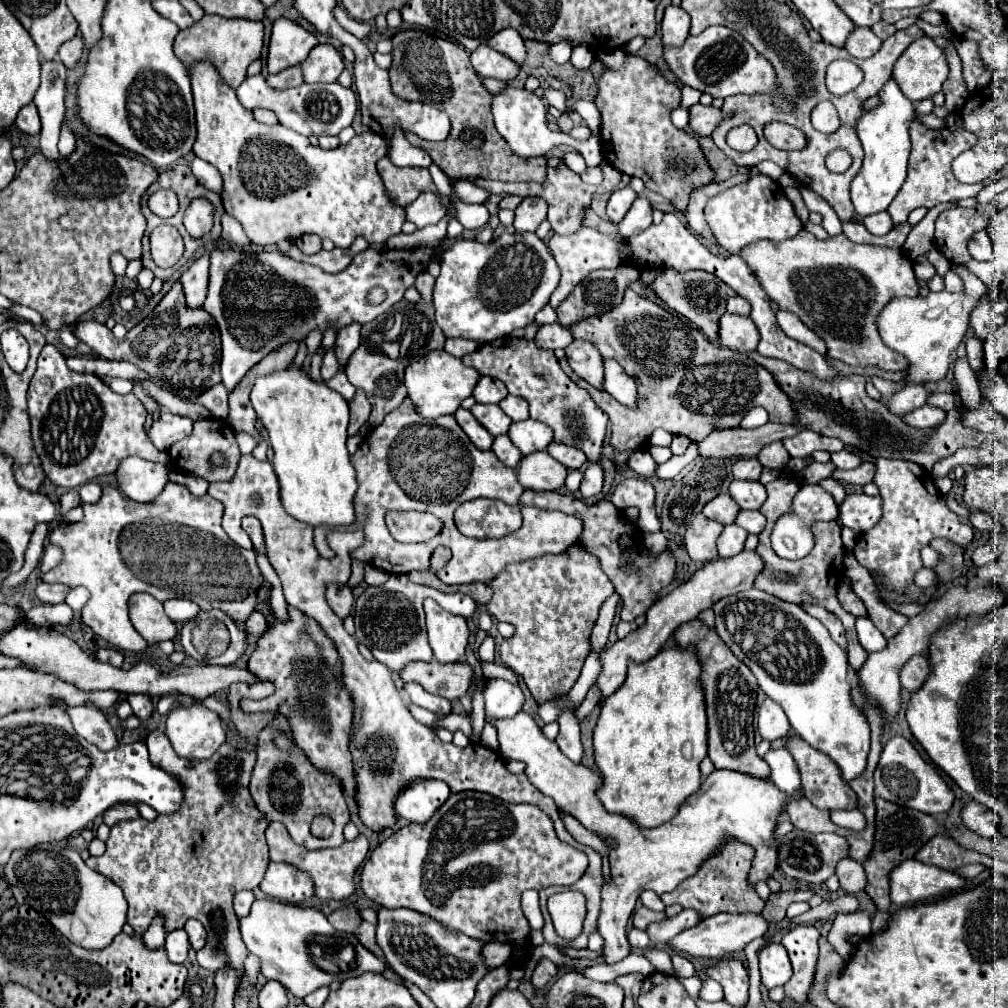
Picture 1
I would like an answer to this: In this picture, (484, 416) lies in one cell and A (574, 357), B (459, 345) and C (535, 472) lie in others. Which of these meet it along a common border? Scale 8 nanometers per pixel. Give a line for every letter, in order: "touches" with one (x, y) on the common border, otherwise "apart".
A: apart
B: apart
C: apart

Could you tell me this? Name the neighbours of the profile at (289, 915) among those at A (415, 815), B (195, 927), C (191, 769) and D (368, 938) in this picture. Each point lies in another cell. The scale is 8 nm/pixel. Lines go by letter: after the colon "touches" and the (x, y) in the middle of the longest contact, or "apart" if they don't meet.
A: apart
B: apart
C: touches (241, 937)
D: touches (366, 947)

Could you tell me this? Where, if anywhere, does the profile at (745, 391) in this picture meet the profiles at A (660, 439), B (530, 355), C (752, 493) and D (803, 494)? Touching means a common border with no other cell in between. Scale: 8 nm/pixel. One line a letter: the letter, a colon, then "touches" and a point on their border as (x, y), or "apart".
A: touches (657, 428)
B: touches (583, 389)
C: apart
D: apart

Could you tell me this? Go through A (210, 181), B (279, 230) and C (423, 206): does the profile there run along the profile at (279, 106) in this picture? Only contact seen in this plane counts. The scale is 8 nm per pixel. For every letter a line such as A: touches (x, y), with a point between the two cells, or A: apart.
A: apart
B: touches (293, 130)
C: apart

